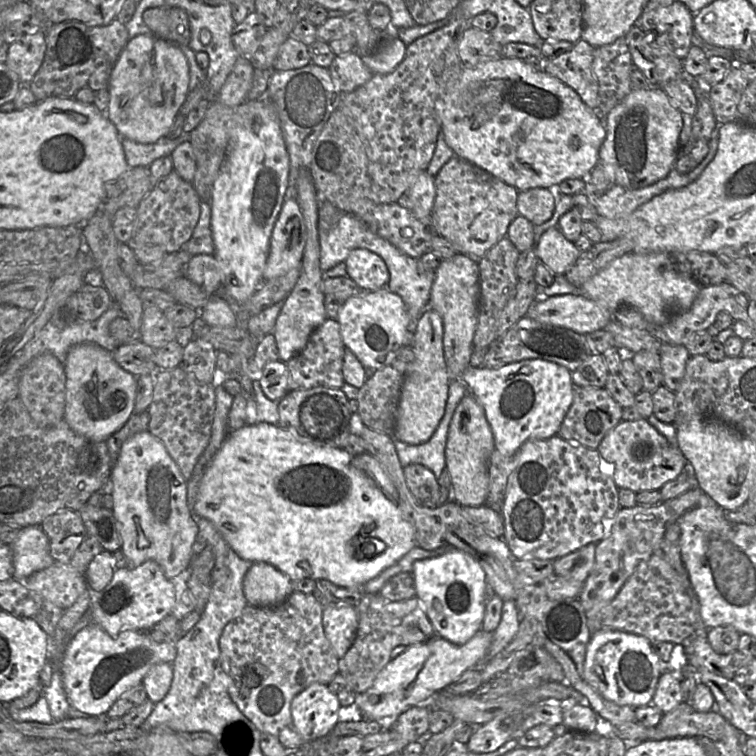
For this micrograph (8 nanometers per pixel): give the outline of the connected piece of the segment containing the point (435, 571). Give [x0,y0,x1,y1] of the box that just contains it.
[411,549,487,645]

